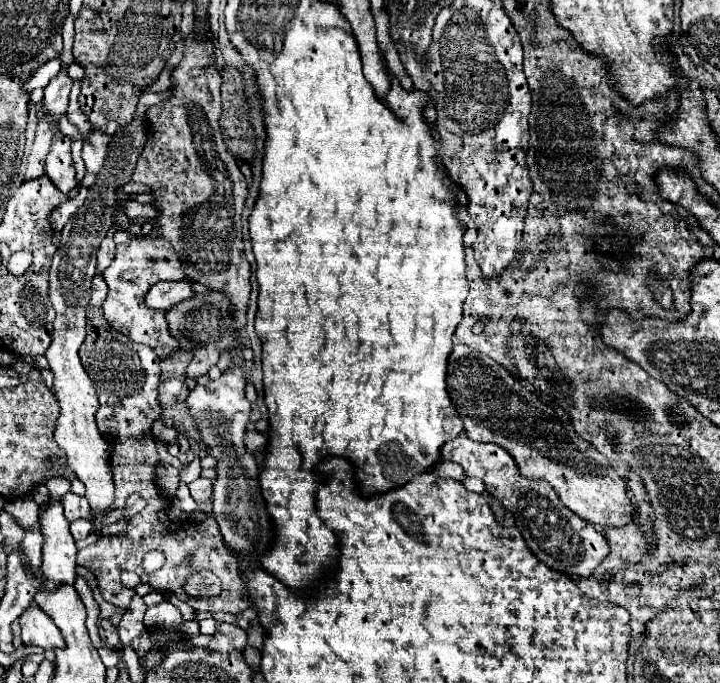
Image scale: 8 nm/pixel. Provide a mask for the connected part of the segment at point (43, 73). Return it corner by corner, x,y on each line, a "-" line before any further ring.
50,59
48,63
44,63
42,67
36,69
36,73
22,85
24,93
32,93
34,89
44,89
52,77
56,77
56,73
60,71
60,61
58,59

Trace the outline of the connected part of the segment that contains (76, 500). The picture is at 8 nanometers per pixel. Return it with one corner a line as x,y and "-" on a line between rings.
68,493
62,503
64,503
64,517
68,521
90,519
90,503
88,503
88,499
80,499
80,497
74,497
72,493

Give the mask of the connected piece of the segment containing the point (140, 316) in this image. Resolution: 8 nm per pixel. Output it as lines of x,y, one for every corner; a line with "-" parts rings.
136,237
130,243
116,245
116,257
110,263
110,267
104,271
102,277
108,283
108,297
104,299
102,309
104,309
104,317
106,317
108,325
114,331
126,335
128,339
132,339
136,343
152,347
154,353
158,355
158,359
168,359
172,353
180,351
178,341
170,335
166,311
150,309
144,303
148,289
152,285
156,285
158,281
182,281
184,279
182,261
166,239

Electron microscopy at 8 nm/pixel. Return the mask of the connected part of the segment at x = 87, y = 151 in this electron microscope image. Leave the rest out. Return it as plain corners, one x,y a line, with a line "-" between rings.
90,129
86,141
84,141
84,149
82,149
82,159
86,163
86,171
98,173
98,169
102,169
104,159
106,159
106,149
108,149
108,135
98,131
98,129

